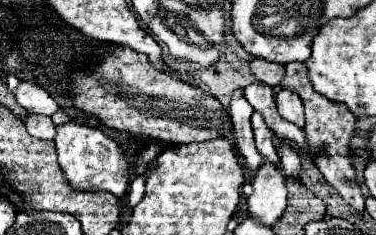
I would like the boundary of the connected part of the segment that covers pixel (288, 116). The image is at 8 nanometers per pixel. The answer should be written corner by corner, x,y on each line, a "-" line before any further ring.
291,90
277,92
277,110
285,120
289,120
289,122
297,124
299,128
303,128
303,124
305,124
303,102
295,92
291,92

